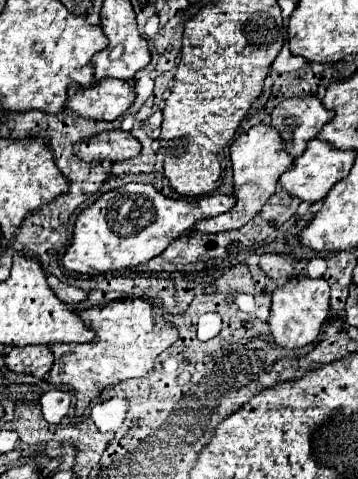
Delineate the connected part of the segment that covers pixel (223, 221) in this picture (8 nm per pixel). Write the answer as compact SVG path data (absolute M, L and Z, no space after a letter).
M258 124L252 126L248 132L242 132L230 146L230 160L234 170L234 198L236 204L230 212L220 214L216 218L204 218L196 222L196 230L204 234L218 234L224 230L234 230L250 222L262 206L268 202L268 198L276 192L276 184L282 172L286 172L292 166L292 156L286 154L280 134L270 124Z

